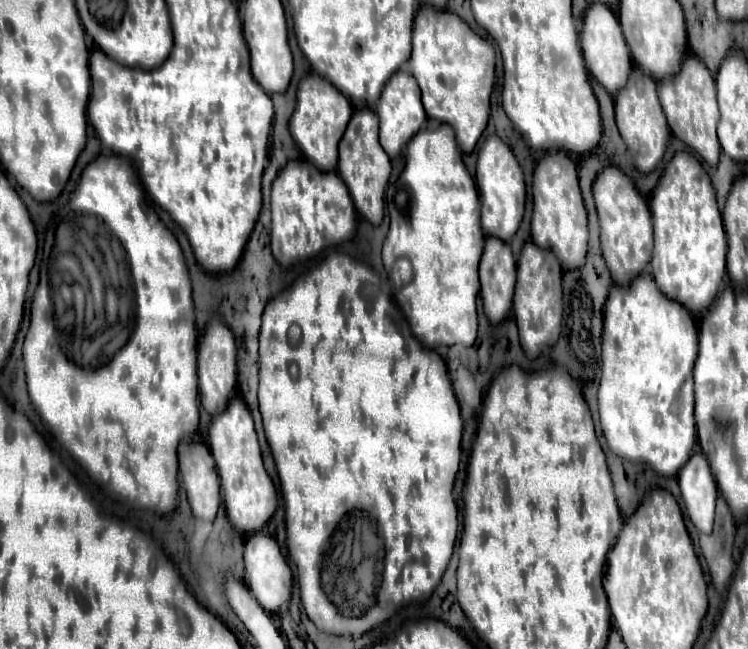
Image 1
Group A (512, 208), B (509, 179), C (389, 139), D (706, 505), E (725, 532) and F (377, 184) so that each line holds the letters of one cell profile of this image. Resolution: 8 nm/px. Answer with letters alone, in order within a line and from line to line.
A B
C
D
E
F

